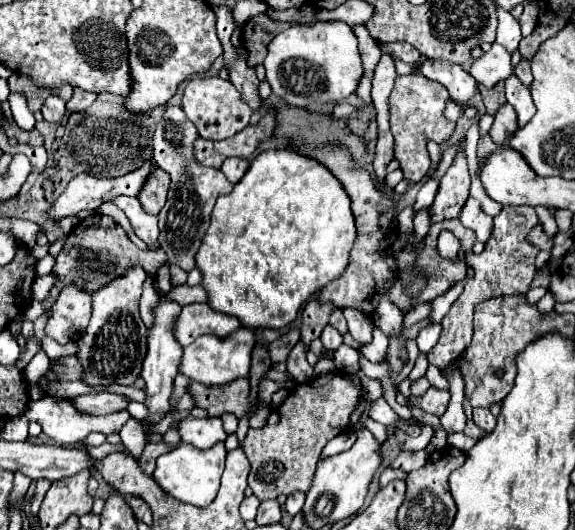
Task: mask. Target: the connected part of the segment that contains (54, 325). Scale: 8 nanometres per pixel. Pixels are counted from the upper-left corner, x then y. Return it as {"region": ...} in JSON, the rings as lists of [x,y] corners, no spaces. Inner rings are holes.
{"region":[[[64,287],[50,309],[46,335],[60,345],[76,341],[86,331],[90,315],[92,295],[88,295],[88,291],[80,291],[80,287]]]}

